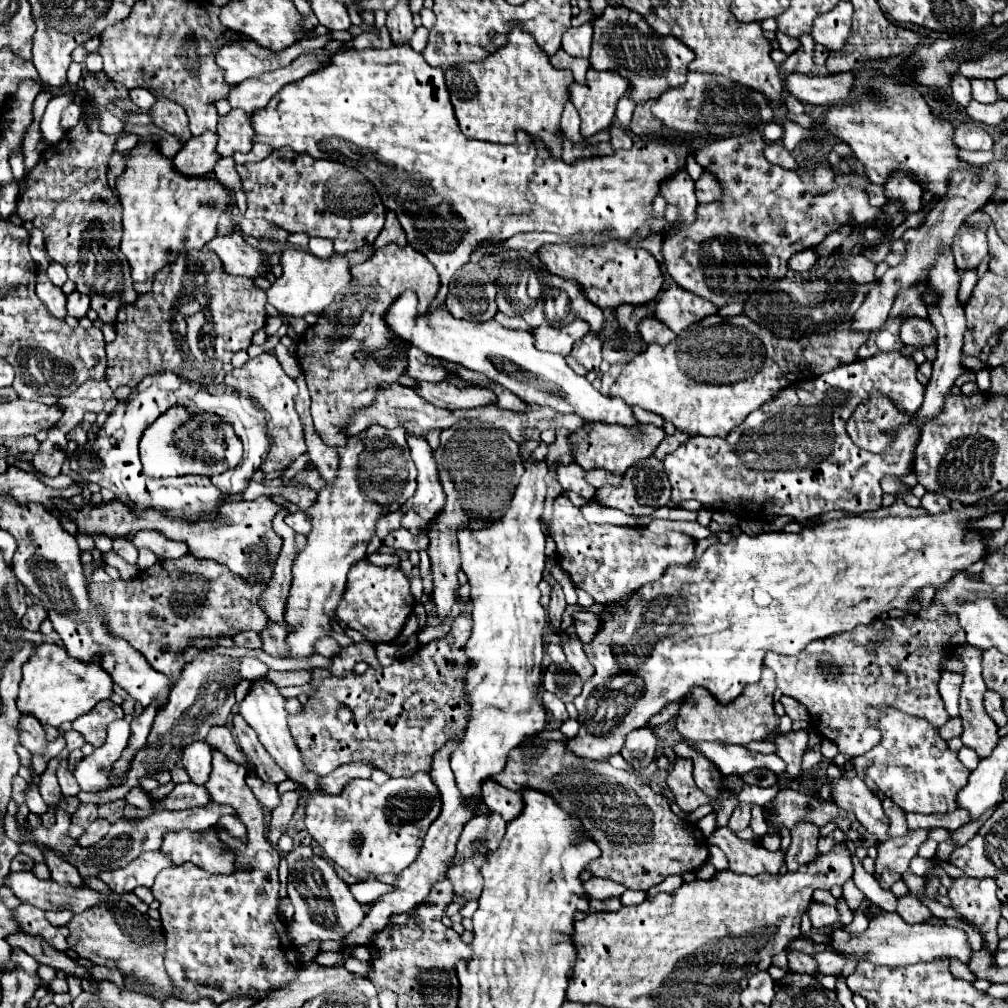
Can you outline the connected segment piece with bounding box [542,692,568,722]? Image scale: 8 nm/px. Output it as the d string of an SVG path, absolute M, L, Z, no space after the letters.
M544 692L544 694L542 694L542 702L544 702L546 710L550 710L550 714L552 714L556 720L560 720L560 722L568 720L568 712L566 712L566 706L564 706L564 702L562 702L560 698L552 696L550 692Z

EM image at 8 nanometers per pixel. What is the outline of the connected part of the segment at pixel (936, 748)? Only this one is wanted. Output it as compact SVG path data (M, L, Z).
M870 710L868 714L870 722L882 730L882 742L870 752L852 758L846 768L854 768L860 774L870 776L884 796L892 798L904 812L944 814L956 810L956 792L964 786L970 772L958 756L948 750L948 742L936 734L936 728L926 720L916 720L894 710L884 714Z

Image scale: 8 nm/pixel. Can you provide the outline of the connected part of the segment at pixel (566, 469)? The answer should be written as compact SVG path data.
M576 462L566 464L566 466L558 466L558 482L562 484L564 490L574 490L584 500L592 500L596 494L596 488L586 482L584 468L580 468Z

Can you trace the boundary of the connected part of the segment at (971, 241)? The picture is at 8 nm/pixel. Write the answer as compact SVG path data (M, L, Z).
M960 226L956 240L952 242L954 262L960 272L976 270L980 262L988 256L988 240L984 228Z

